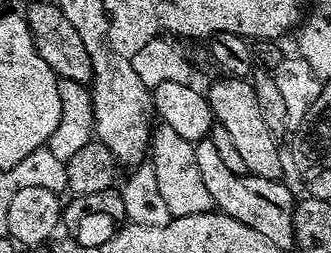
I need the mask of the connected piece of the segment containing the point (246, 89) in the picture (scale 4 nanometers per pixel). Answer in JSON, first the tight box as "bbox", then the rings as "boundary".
{"bbox":[205,78,284,179],"boundary":[[[221,78],[215,83],[213,80],[205,92],[216,122],[224,125],[224,129],[228,129],[228,134],[231,135],[237,151],[240,152],[249,174],[269,179],[282,179],[284,173],[282,173],[282,155],[278,152],[279,140],[268,129],[264,116],[260,114],[253,82],[249,78]]]}

